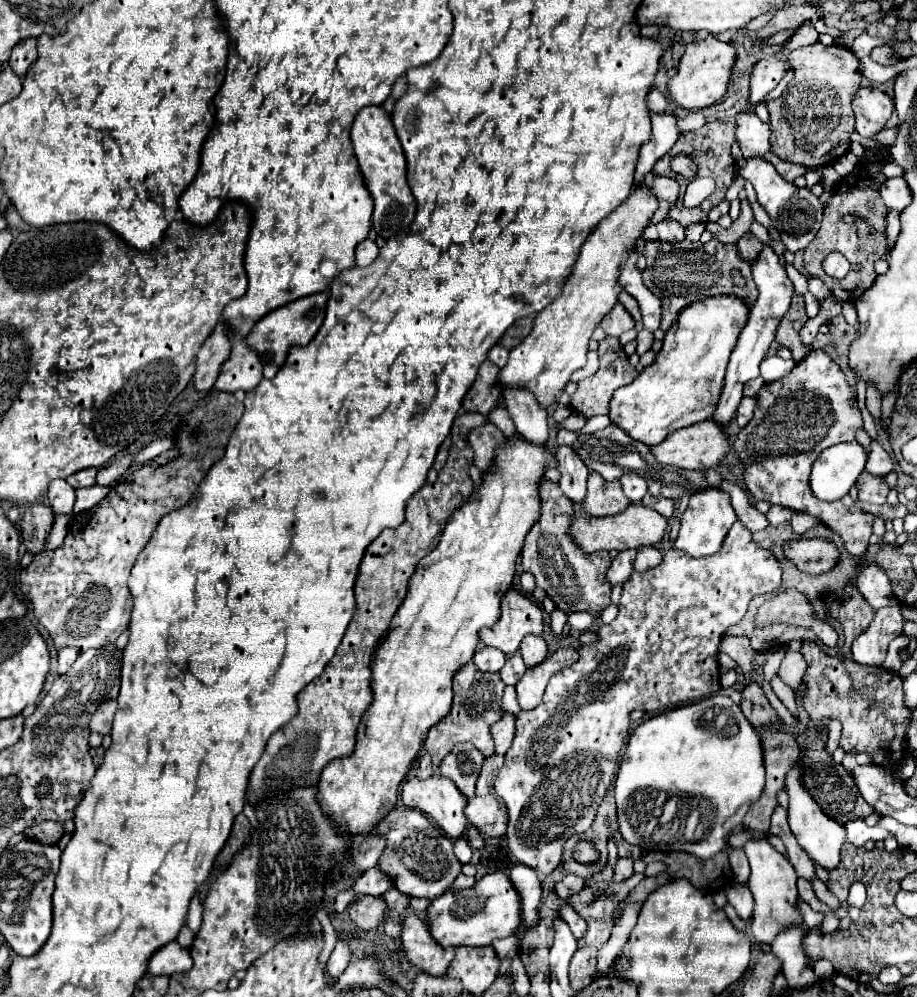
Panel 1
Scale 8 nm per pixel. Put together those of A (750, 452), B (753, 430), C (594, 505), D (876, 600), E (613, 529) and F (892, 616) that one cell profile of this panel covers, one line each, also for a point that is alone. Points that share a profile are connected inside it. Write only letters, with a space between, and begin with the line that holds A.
A B
C
D
E
F

